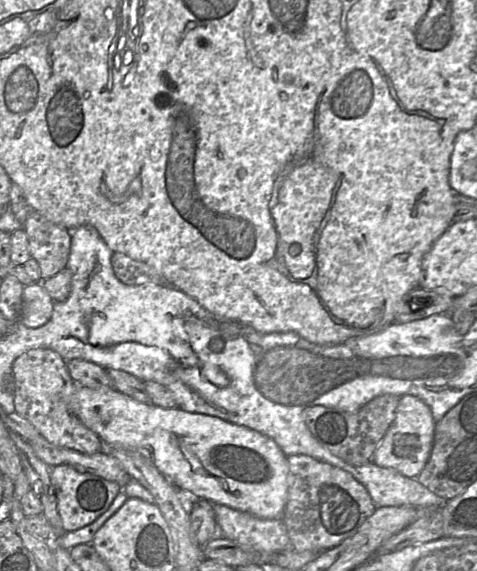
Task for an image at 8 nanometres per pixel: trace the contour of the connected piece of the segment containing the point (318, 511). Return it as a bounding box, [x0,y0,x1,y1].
[282,455,376,552]

